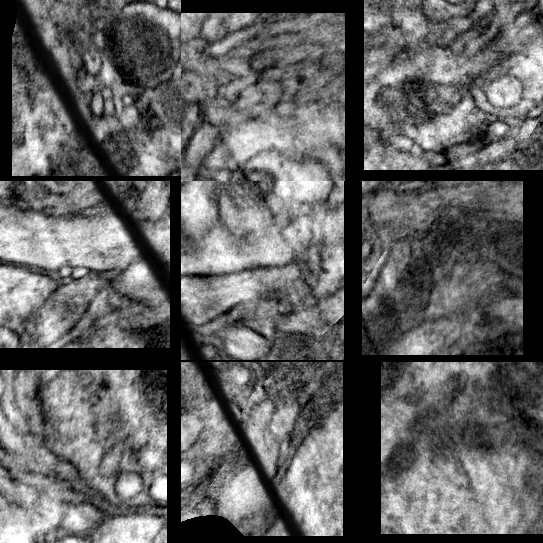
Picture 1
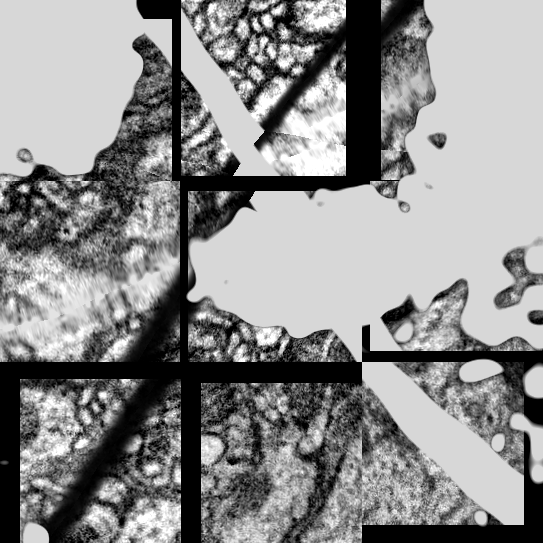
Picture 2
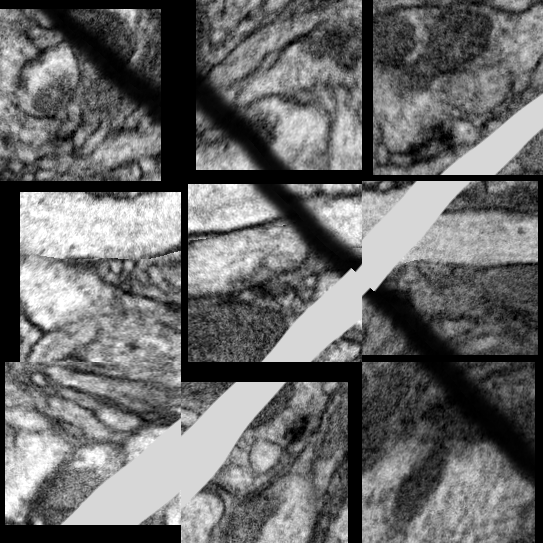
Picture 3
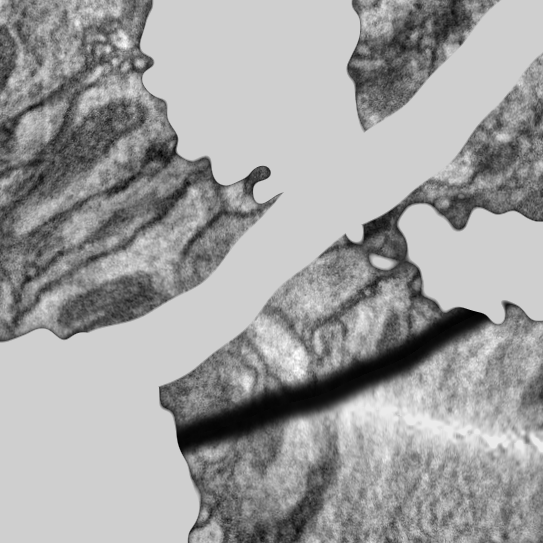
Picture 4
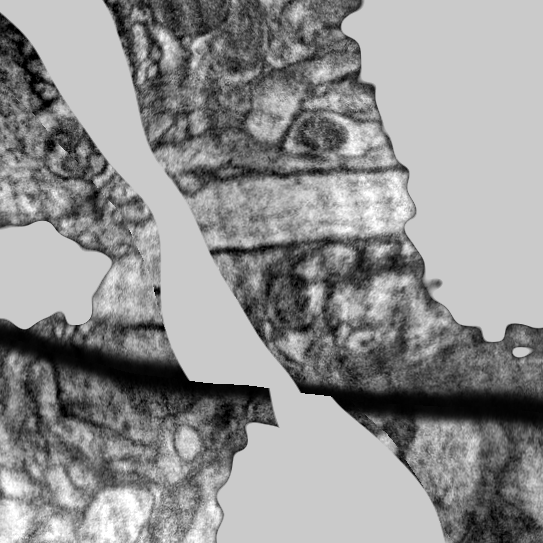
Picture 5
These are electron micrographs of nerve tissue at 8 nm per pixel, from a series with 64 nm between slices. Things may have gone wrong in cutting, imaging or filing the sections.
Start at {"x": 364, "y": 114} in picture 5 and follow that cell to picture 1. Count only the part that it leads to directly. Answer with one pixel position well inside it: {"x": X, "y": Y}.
{"x": 337, "y": 162}

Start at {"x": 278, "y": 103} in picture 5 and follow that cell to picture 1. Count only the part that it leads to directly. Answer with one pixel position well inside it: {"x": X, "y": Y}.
{"x": 196, "y": 209}

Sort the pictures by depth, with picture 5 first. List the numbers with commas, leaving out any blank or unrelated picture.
5, 3, 1, 2, 4

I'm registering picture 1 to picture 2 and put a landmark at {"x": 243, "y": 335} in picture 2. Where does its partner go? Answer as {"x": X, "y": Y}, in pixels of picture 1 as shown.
{"x": 205, "y": 339}

